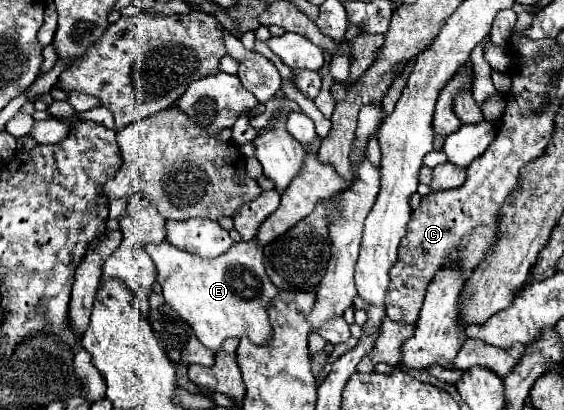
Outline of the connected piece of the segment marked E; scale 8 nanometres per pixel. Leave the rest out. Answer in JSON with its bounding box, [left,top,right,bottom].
[146,240,278,352]

